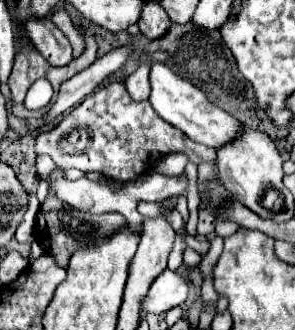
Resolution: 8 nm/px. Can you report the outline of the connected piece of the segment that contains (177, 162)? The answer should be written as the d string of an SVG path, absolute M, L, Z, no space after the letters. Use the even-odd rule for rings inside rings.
M171 153L166 157L163 156L154 170L169 177L180 176L184 173L188 161L188 157L183 153Z

